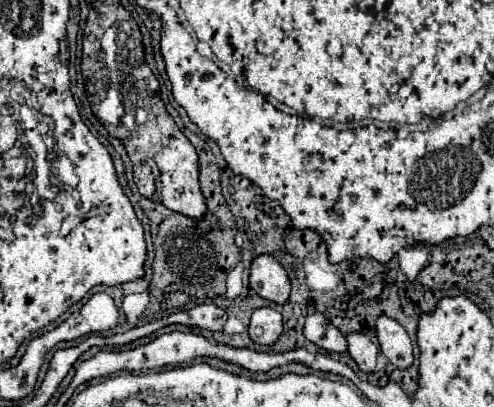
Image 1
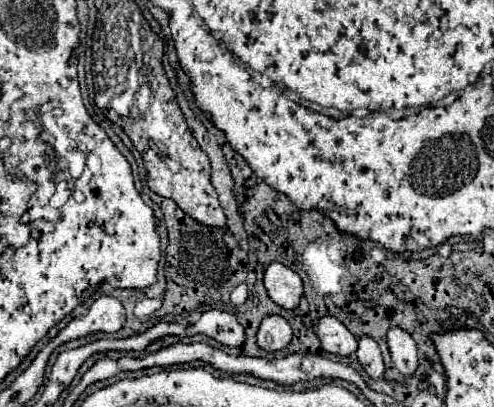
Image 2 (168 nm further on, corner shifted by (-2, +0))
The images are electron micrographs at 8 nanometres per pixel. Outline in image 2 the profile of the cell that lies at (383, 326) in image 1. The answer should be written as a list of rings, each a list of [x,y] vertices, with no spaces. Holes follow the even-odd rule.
[[[392,327],[388,331],[388,345],[390,345],[394,367],[404,377],[412,377],[418,367],[418,355],[416,355],[416,343],[410,337],[410,333],[406,333],[400,327]]]

